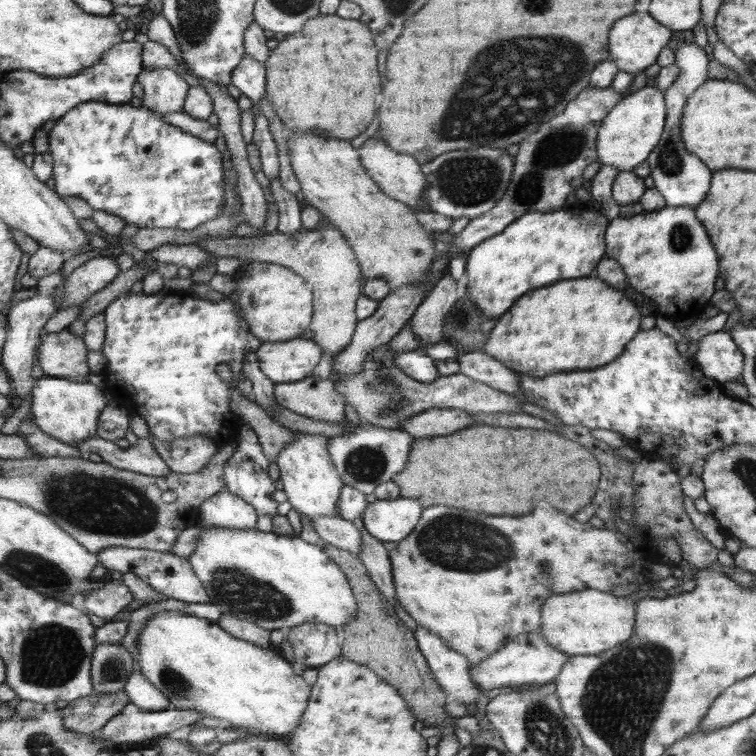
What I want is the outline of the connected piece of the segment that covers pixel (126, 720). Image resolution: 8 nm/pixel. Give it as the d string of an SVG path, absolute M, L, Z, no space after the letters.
M129 699L128 704L126 704L126 707L122 710L122 712L114 716L114 718L110 719L104 727L98 730L100 731L98 737L104 737L104 739L108 740L111 747L107 747L107 749L112 748L113 746L116 746L118 744L122 744L123 742L144 742L144 740L152 741L160 735L168 735L170 734L170 732L178 730L178 728L190 726L197 720L200 720L200 718L202 717L202 713L190 709L168 709L162 712L144 712L144 710L140 710L140 708L138 708L138 706L135 706L135 704Z

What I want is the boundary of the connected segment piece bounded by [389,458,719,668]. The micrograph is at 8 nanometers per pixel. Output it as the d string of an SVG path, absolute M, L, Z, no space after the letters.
M643 458L636 462L634 481L638 484L634 496L636 518L632 520L633 533L613 531L608 525L596 528L589 522L580 524L552 506L536 508L530 516L486 516L448 506L426 508L412 534L389 552L397 599L420 626L436 632L452 650L468 657L472 668L510 639L541 632L542 604L550 596L586 589L612 593L613 586L638 584L638 574L649 578L648 566L664 561L657 543L670 536L681 546L683 559L688 564L698 570L710 568L712 563L718 563L718 548L692 526L688 514L682 510L684 500L678 476L665 462L650 462Z

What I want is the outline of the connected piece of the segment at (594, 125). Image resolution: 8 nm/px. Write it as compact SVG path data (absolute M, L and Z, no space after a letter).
M611 87L582 90L578 100L568 104L562 114L557 114L542 124L538 132L530 134L514 156L513 180L502 196L497 207L476 219L470 219L466 228L459 232L450 242L453 251L468 254L484 243L484 240L500 234L514 220L532 212L557 212L566 204L566 198L574 194L576 188L582 187L582 172L588 164L599 161L597 152L598 129L602 126L606 115L621 102L623 93Z

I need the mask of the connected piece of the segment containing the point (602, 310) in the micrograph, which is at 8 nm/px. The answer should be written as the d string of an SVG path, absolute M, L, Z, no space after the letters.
M598 277L574 278L538 292L528 292L514 304L514 312L502 314L488 338L484 353L506 368L532 378L556 372L594 370L614 362L626 344L640 332L640 310L622 291Z

